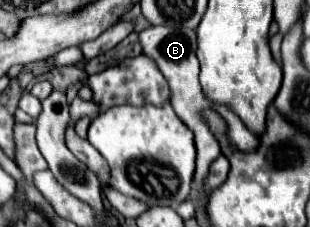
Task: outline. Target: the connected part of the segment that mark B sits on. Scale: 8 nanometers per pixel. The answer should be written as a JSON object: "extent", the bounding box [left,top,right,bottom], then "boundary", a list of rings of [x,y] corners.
{"extent":[140,25,220,185],"boundary":[[[164,25],[162,27],[148,27],[140,33],[140,43],[142,43],[144,53],[156,61],[164,79],[168,81],[168,87],[172,91],[172,97],[170,97],[172,109],[192,129],[192,133],[196,137],[196,175],[194,175],[194,181],[200,185],[208,173],[210,163],[220,155],[220,147],[218,147],[218,141],[212,137],[208,125],[204,125],[204,121],[200,117],[200,109],[212,107],[212,103],[206,101],[202,87],[198,83],[200,65],[196,59],[196,33],[192,29],[172,29],[172,27],[164,27]]]}

